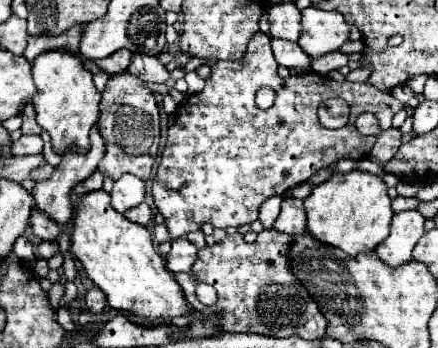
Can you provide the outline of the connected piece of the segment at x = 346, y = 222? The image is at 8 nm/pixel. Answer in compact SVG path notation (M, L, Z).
M350 171L346 175L334 173L328 181L316 185L312 195L304 199L306 207L306 233L320 243L342 249L346 255L356 257L366 251L374 251L384 237L388 237L394 211L390 207L386 183L364 171Z

